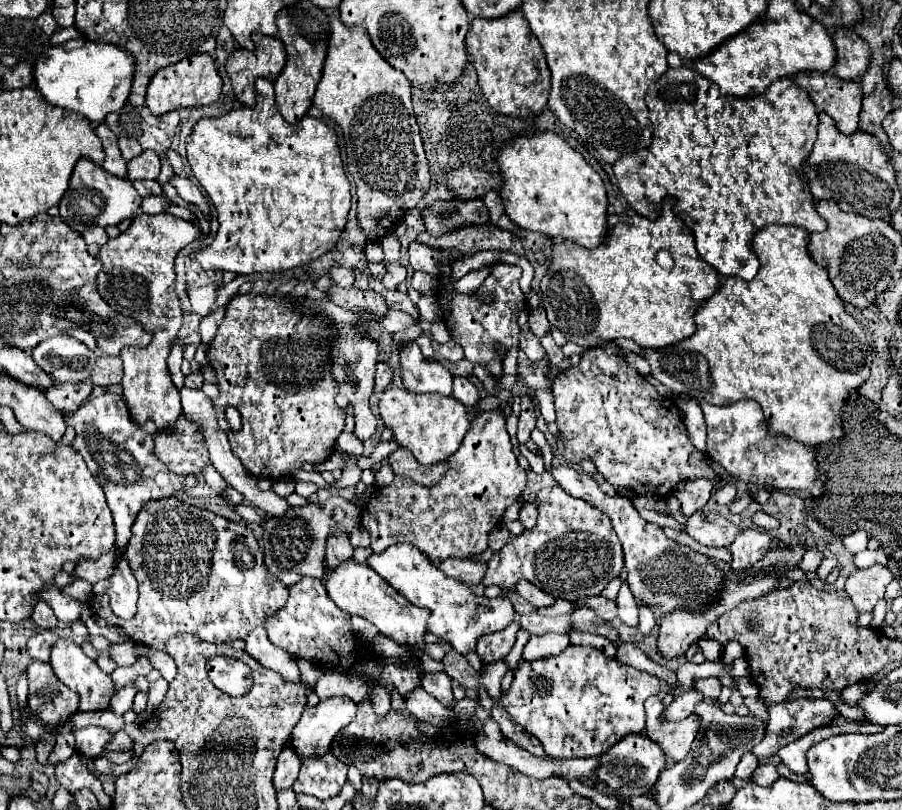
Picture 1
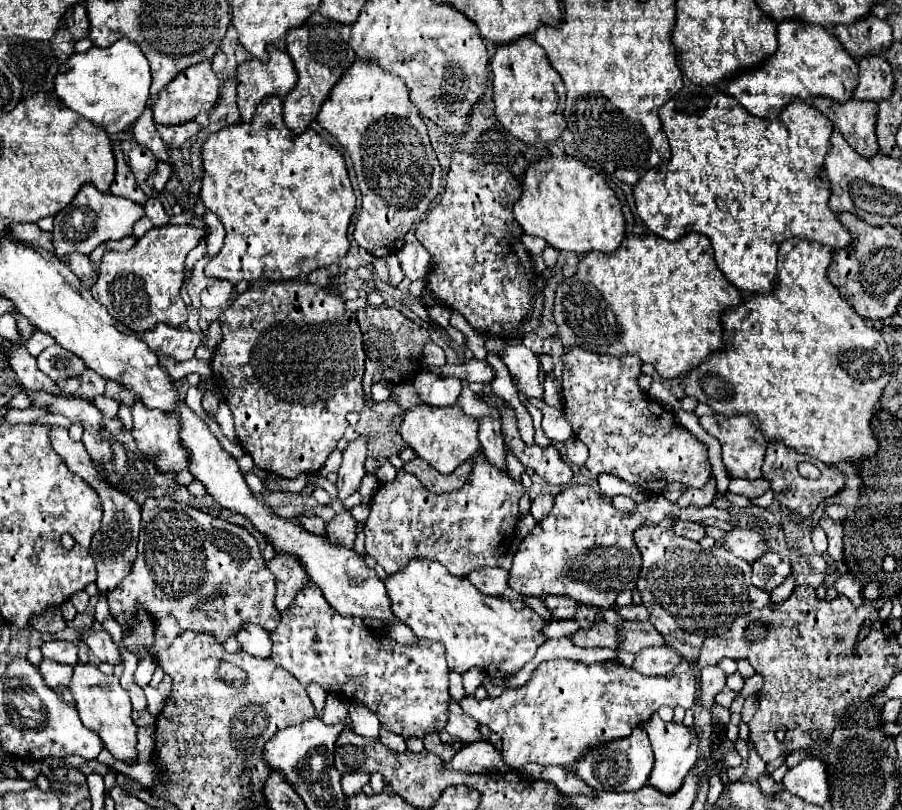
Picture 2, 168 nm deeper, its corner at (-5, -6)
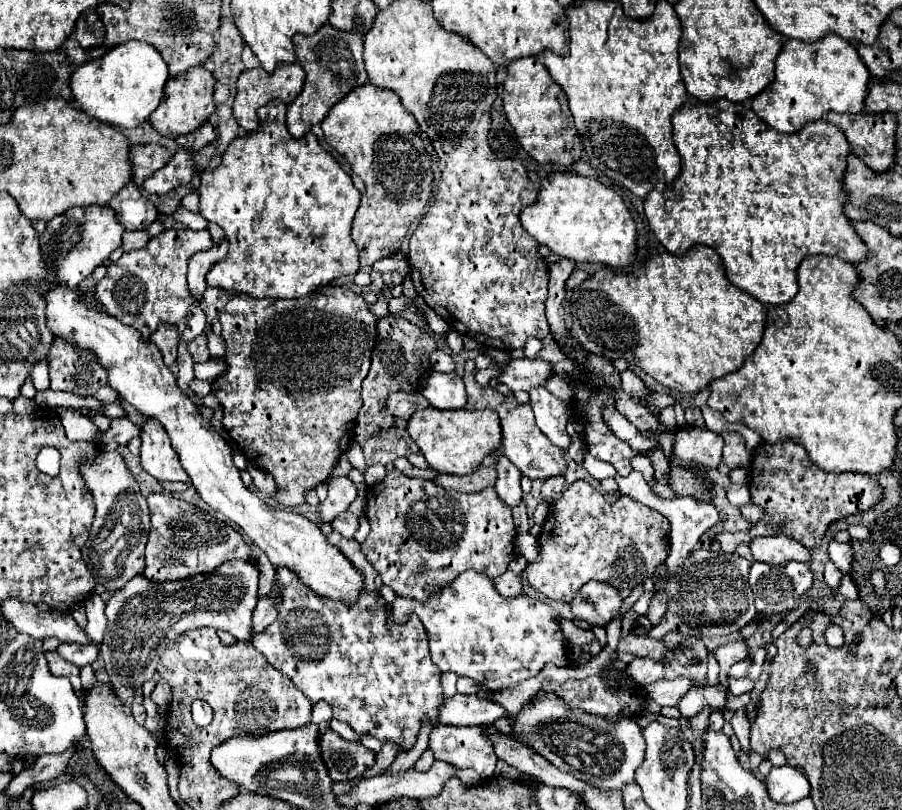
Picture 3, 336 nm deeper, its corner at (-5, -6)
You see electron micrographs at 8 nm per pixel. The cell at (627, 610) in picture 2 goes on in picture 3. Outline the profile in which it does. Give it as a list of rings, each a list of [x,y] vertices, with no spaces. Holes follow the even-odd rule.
[[[655,594],[655,596],[651,598],[651,602],[649,602],[647,620],[649,620],[653,626],[659,624],[661,616],[665,614],[665,610],[667,610],[667,596],[665,596],[665,594]]]

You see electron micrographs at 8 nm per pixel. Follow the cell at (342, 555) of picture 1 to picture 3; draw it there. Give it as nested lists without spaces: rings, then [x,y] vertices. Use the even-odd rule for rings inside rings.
[[[343,512],[343,514],[339,514],[333,522],[331,522],[331,526],[333,526],[333,530],[337,530],[343,538],[353,538],[353,534],[357,532],[357,528],[359,528],[359,520],[357,520],[357,516],[355,514],[351,514],[351,512]]]

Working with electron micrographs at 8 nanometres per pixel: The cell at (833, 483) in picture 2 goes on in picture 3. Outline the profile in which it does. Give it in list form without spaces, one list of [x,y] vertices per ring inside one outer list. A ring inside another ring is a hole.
[[[793,440],[765,444],[761,442],[753,452],[751,462],[751,503],[763,506],[765,516],[753,530],[737,534],[717,534],[715,542],[725,554],[735,552],[739,542],[749,542],[755,536],[789,536],[807,548],[815,548],[827,530],[827,524],[859,512],[861,508],[871,508],[881,498],[881,486],[867,474],[827,474],[809,462],[807,452],[801,444]]]

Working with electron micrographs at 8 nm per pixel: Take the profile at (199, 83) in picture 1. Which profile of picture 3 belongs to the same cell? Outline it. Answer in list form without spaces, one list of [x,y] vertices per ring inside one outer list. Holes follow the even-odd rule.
[[[195,66],[187,70],[185,74],[169,78],[163,102],[157,106],[155,114],[151,114],[149,122],[163,136],[177,136],[177,134],[193,132],[197,126],[207,122],[209,116],[215,112],[213,86],[215,86],[215,76],[209,70],[205,70],[203,66]]]

